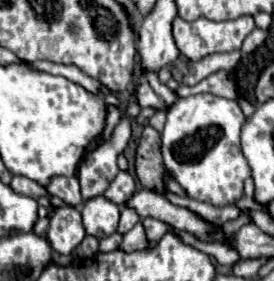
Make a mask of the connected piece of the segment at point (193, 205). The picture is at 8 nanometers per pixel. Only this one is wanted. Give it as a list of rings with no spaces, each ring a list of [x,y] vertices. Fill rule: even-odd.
[[[168,193],[166,195],[174,205],[182,205],[182,207],[188,207],[192,211],[196,211],[200,217],[204,217],[206,221],[214,223],[214,225],[224,225],[226,221],[238,217],[240,209],[234,207],[234,205],[228,205],[228,207],[214,207],[214,205],[208,205],[208,203],[200,203],[196,199],[188,199],[188,197],[178,197],[174,193]]]

